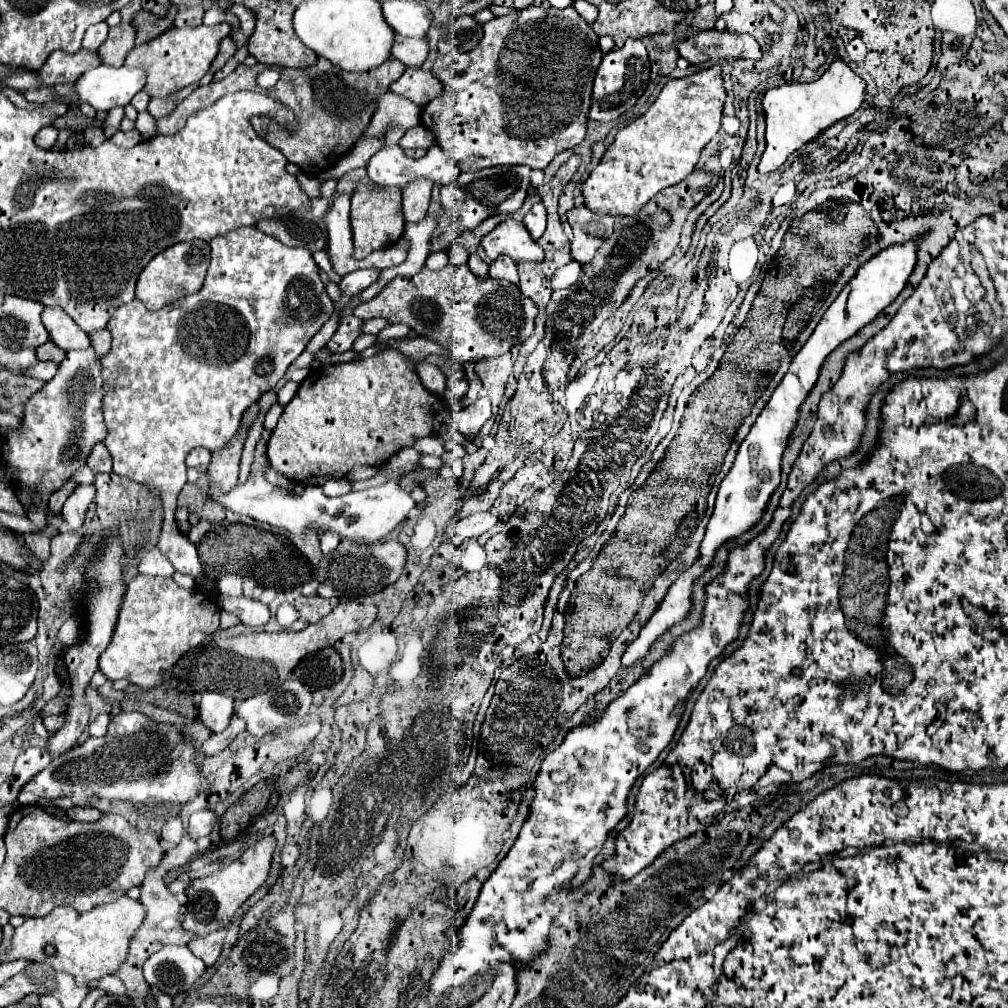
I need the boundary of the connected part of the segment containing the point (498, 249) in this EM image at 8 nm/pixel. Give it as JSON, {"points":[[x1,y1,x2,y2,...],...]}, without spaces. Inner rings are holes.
{"points":[[514,218,500,222,490,234,486,234,482,238,482,248,490,260,496,260,500,254,510,256,514,262,536,262,544,258,542,248,536,246,536,242,530,238,526,226]]}

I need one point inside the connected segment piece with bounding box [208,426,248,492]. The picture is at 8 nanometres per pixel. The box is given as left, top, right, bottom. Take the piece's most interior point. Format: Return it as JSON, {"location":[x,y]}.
{"location":[223,469]}

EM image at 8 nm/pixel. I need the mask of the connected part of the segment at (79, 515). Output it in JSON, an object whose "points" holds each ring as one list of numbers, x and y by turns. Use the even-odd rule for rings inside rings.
{"points":[[78,484,76,490,70,494,70,498,66,500,64,508,62,508,62,516,68,522,70,530,76,530,82,526,84,514,88,504,94,498,94,486,92,484]]}

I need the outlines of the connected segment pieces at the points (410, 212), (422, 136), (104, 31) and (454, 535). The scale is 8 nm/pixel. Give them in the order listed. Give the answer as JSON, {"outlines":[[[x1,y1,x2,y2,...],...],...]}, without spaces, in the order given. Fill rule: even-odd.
{"outlines":[[[416,178,416,182,412,182,402,190,402,206,404,206,406,222,418,222,426,216,432,186,434,182,426,178]],[[416,126,416,128,410,128,398,144,402,150,408,150,408,148,430,148,436,142,434,142,434,134,426,132,426,128,422,126]],[[98,22,94,26,90,26,84,34,84,42,82,42,82,48,86,50,98,50,100,44,106,40,108,36,108,24,106,22]],[[480,512,480,514,472,514,472,516,466,516,466,518,450,524,446,534,454,546,460,546,464,540,484,534,494,524,496,524,496,516,492,512]]]}

